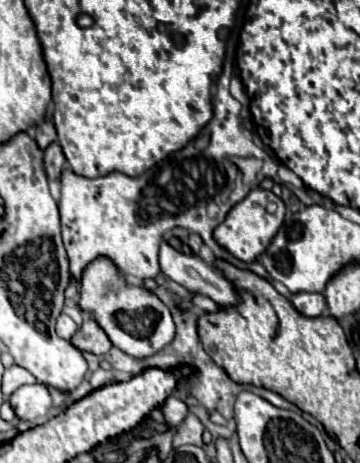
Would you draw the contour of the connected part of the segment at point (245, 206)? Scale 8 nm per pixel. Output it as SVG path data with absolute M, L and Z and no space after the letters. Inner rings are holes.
M252 189L246 199L242 199L238 205L232 207L232 211L226 215L224 223L220 223L214 231L214 239L224 247L228 249L234 257L238 257L240 261L254 261L258 259L266 247L270 245L274 233L280 229L282 221L284 221L284 215L286 215L286 205L280 197L276 197L272 191L266 191L266 189ZM268 203L276 203L276 213L268 213Z

